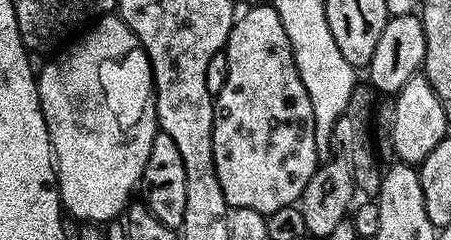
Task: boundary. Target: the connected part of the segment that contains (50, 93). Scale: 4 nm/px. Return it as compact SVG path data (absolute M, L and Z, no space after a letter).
M103 16L91 28L92 30L76 46L68 45L62 51L64 54L60 58L55 58L52 62L50 59L44 65L43 69L38 71L37 81L39 83L41 112L45 116L45 124L47 125L49 140L51 141L51 153L55 160L55 173L57 175L60 203L64 211L72 219L78 220L80 223L106 224L116 221L128 209L129 203L132 201L132 199L130 200L131 193L134 190L136 193L137 187L143 181L145 160L149 160L149 148L153 148L153 136L157 132L155 99L153 97L155 92L155 79L151 76L151 61L147 58L145 48L140 44L139 37L125 25L122 18L118 16Z

